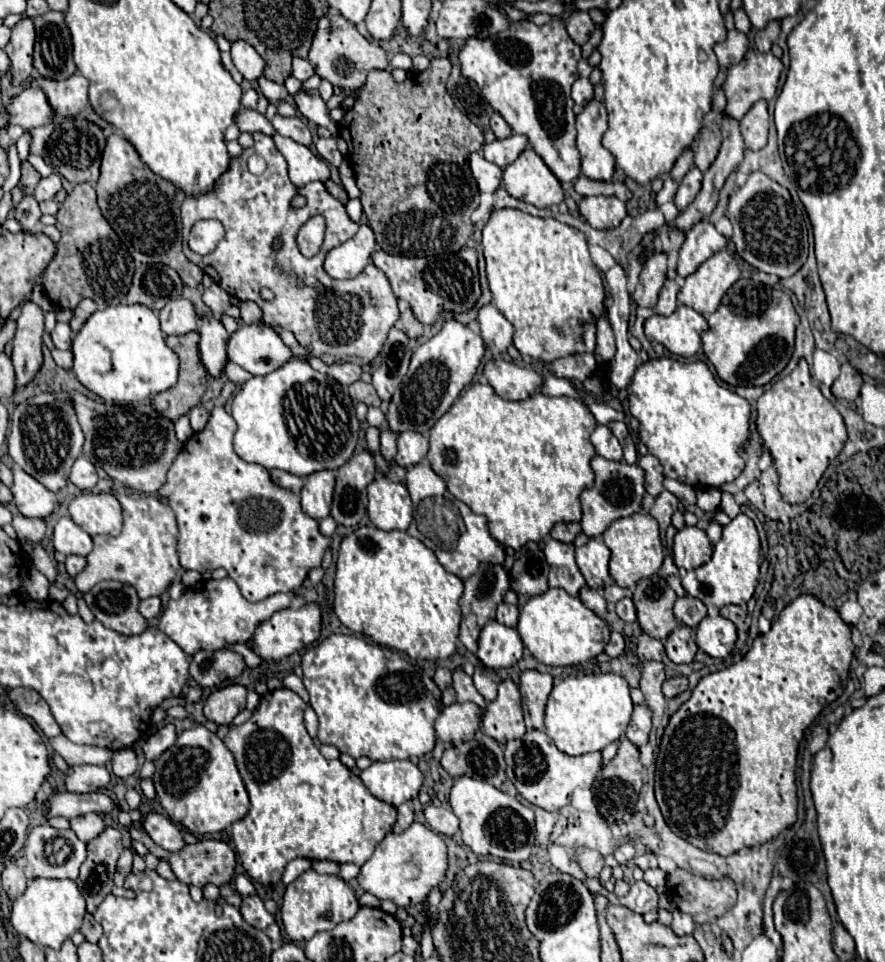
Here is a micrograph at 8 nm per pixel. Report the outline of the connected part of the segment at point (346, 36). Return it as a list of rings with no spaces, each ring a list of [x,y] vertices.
[[[328,14],[320,20],[316,36],[312,40],[308,60],[322,80],[328,80],[332,86],[346,88],[346,90],[362,88],[366,82],[366,74],[370,70],[386,70],[390,64],[386,52],[376,42],[366,40],[356,30],[356,26],[344,20],[344,16],[340,14]]]

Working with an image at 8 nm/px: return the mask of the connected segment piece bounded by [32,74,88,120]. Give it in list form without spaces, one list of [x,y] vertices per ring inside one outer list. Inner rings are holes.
[[[74,74],[62,82],[36,78],[32,86],[44,88],[58,120],[62,120],[64,116],[74,116],[88,106],[88,80],[84,80],[84,76],[80,74]]]

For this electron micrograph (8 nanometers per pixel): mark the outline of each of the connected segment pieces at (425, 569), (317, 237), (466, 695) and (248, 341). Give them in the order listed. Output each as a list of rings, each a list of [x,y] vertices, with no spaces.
[[[362,526],[342,540],[336,572],[338,580],[334,584],[338,590],[334,590],[334,612],[352,632],[364,634],[380,646],[404,652],[414,660],[440,660],[456,652],[458,626],[462,618],[458,606],[458,598],[462,596],[462,580],[446,572],[436,560],[436,554],[420,540],[402,530],[384,532],[376,526]]]
[[[314,216],[312,220],[308,220],[308,224],[304,224],[304,228],[298,234],[298,244],[300,250],[304,252],[304,256],[314,256],[320,246],[322,246],[322,238],[324,238],[324,218],[322,216]]]
[[[456,668],[452,672],[454,676],[454,688],[456,688],[456,696],[458,696],[458,702],[474,702],[478,704],[480,708],[486,708],[486,700],[480,696],[480,692],[476,690],[474,682],[472,682],[472,676],[468,676],[462,668]]]
[[[264,320],[242,324],[228,342],[228,358],[252,376],[266,376],[284,366],[292,352],[272,324]]]

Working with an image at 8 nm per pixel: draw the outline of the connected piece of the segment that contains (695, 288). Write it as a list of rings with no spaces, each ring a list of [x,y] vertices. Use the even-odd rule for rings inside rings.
[[[720,250],[710,256],[696,272],[684,278],[684,284],[678,292],[678,302],[694,308],[700,314],[712,314],[726,290],[738,278],[738,262],[726,250]]]

